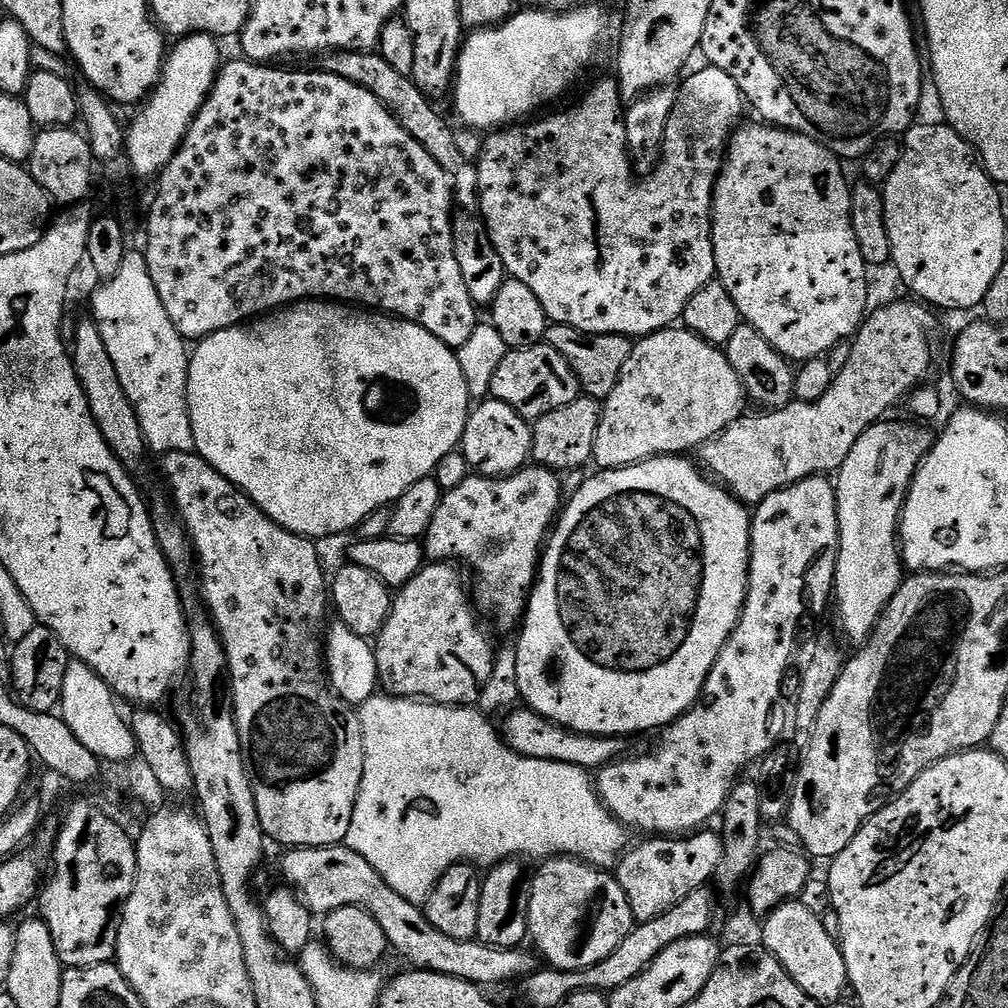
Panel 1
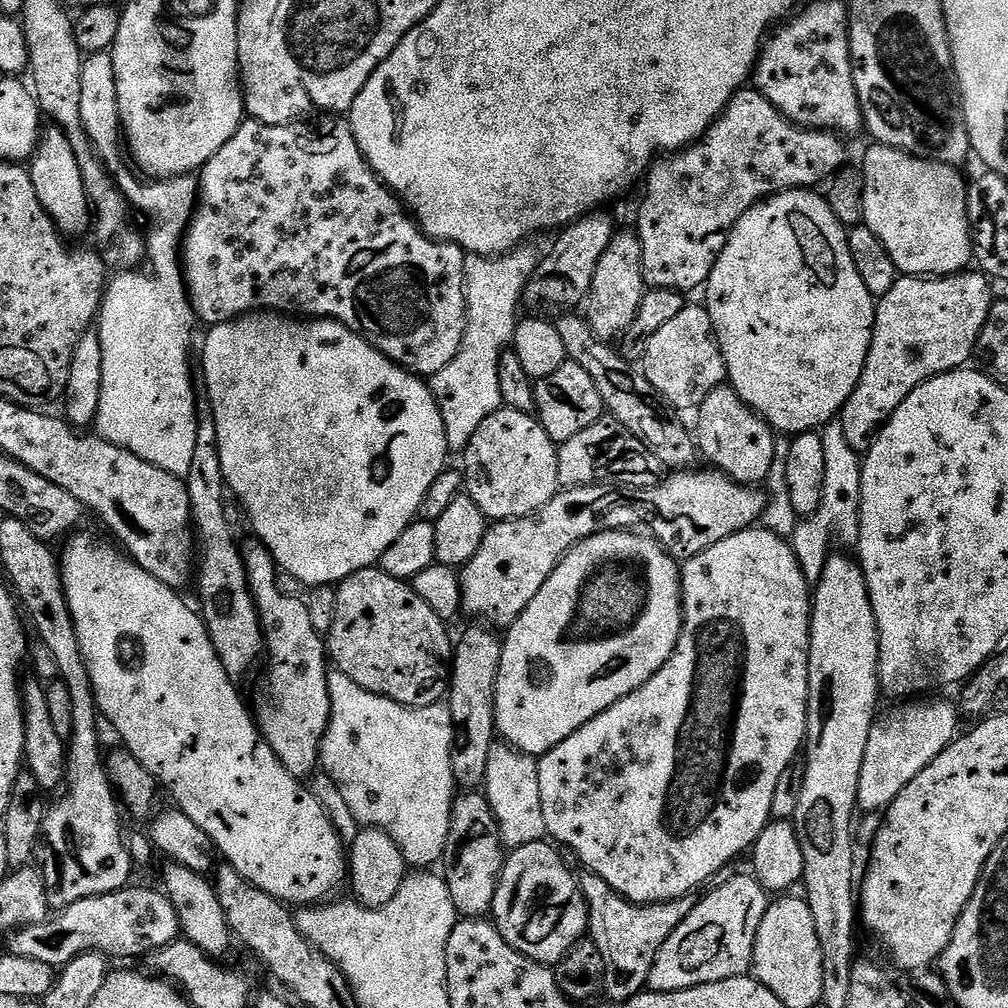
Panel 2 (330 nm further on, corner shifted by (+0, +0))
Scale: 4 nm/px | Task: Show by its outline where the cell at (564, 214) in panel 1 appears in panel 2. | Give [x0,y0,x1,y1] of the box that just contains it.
[638,86,845,294]

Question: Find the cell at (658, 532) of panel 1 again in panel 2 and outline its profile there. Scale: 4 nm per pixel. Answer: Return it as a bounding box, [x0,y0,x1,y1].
[496,530,684,757]

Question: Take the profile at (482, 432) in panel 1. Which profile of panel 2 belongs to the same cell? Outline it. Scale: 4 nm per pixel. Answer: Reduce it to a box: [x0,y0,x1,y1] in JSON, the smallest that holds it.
[462,407,560,521]

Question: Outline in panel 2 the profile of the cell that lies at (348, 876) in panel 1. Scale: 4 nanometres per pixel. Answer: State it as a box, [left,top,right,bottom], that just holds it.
[7,886,181,970]

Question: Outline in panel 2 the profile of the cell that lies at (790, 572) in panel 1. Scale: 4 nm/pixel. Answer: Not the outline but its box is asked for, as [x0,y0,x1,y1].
[537,526,812,904]

